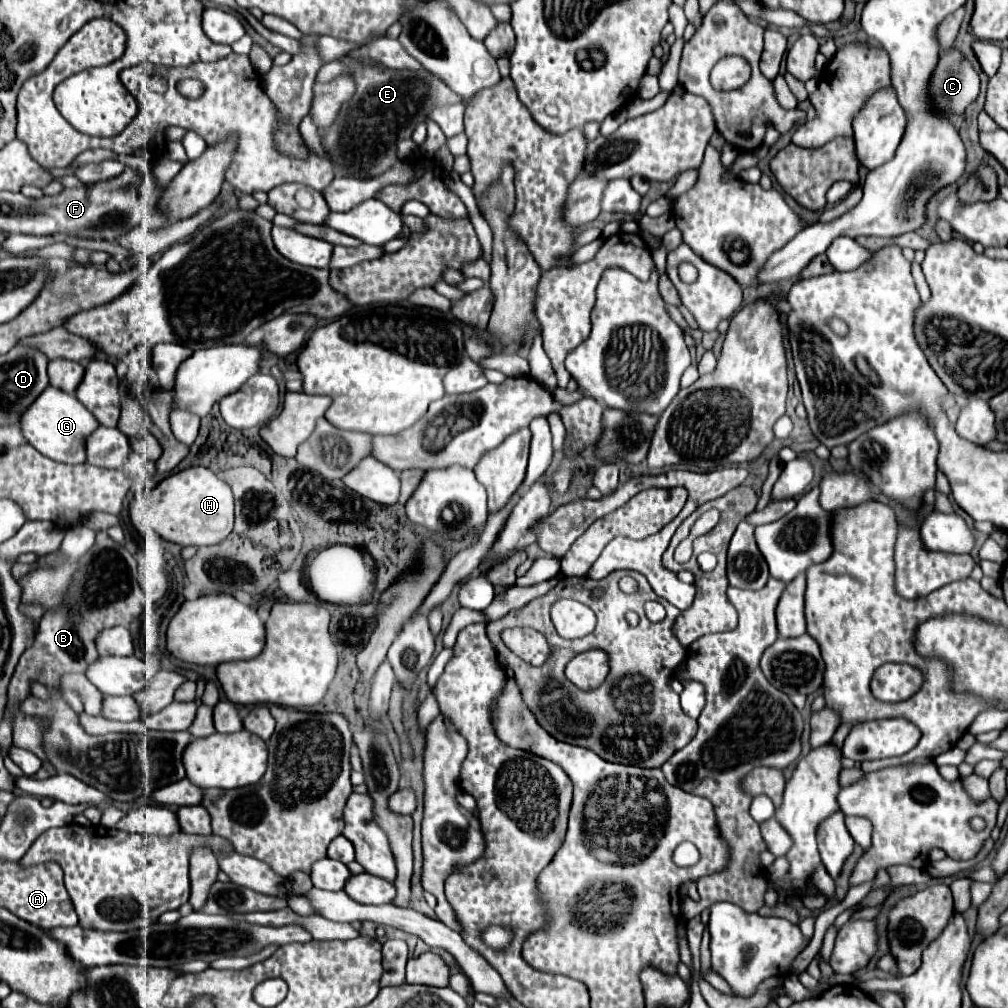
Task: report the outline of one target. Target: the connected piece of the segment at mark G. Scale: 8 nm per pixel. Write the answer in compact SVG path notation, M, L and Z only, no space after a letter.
M47 387L41 397L25 411L25 417L21 417L21 431L29 445L33 445L39 453L53 461L61 463L85 463L85 441L87 437L99 427L99 421L95 415L81 405L81 401L75 395L69 395L61 389Z

